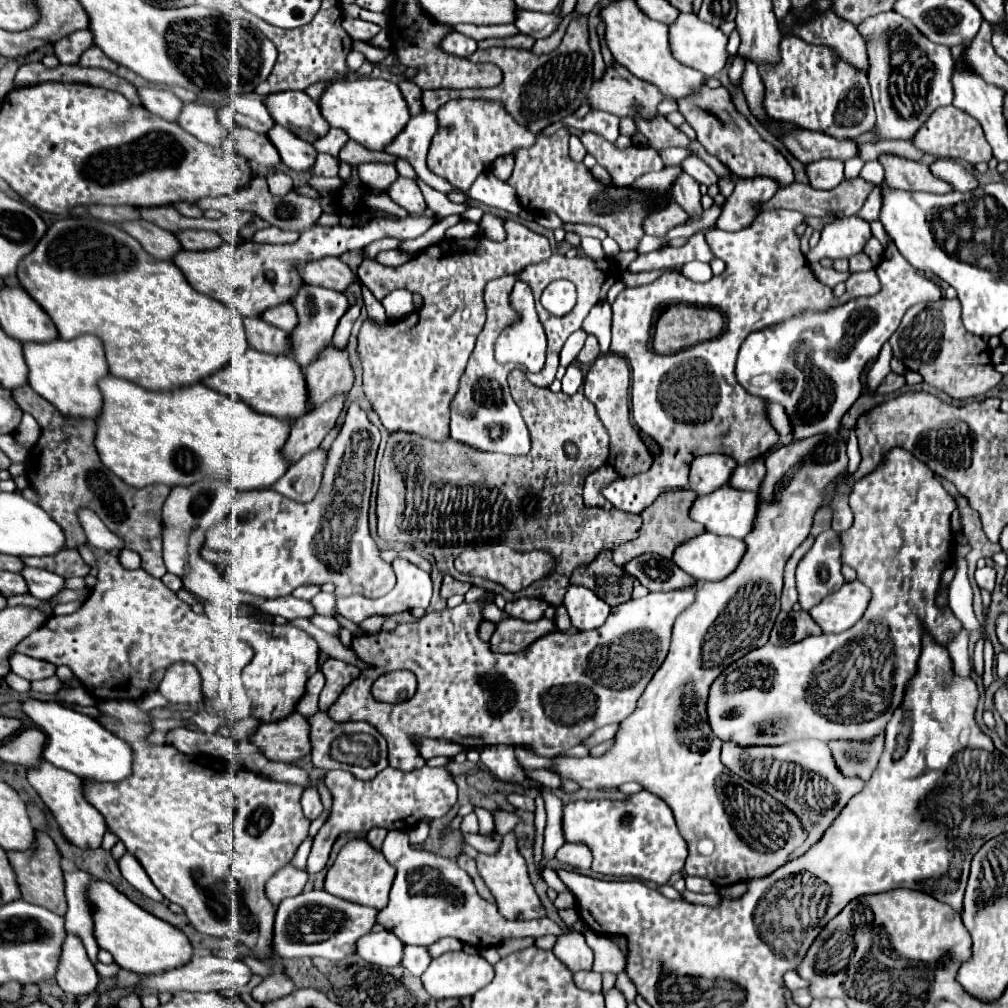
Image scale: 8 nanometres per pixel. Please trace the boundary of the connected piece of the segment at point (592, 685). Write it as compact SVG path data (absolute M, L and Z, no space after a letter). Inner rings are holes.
M692 585L690 589L648 593L642 599L626 601L612 609L610 617L600 629L578 633L548 633L534 641L526 651L512 655L494 653L492 647L480 641L476 635L476 629L483 620L482 605L493 602L494 597L492 591L486 590L475 602L463 602L454 609L426 613L422 619L400 623L386 633L354 637L352 651L360 661L370 663L370 669L360 671L360 675L338 695L338 699L330 705L328 715L338 723L366 721L380 729L382 737L388 741L390 767L400 771L414 771L426 764L418 755L418 749L410 745L410 737L448 739L466 749L482 749L486 745L498 743L528 743L538 755L556 757L562 751L578 745L598 727L618 723L636 709L636 701L668 655L672 625L676 617L694 603L696 585ZM390 669L414 671L418 679L418 691L412 699L400 703L380 703L372 697L370 687L376 681L376 675L382 675Z

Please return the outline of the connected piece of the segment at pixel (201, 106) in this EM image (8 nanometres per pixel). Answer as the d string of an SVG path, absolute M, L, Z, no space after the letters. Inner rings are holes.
M184 103L178 125L212 147L220 147L226 137L226 131L220 129L220 123L216 121L216 109L208 103Z

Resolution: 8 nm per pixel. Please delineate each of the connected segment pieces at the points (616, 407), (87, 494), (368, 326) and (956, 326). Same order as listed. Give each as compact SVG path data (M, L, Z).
M616 353L600 355L592 363L592 367L586 375L586 383L584 383L586 399L596 407L596 413L600 415L600 421L604 423L608 435L612 437L608 465L614 467L620 475L634 475L638 471L648 471L650 465L652 465L650 451L646 449L646 445L642 443L642 439L638 435L638 431L630 423L630 386L631 372L628 362Z
M28 385L12 389L12 397L22 411L30 413L38 421L42 429L40 441L36 443L36 447L30 449L26 459L26 479L38 495L38 505L62 527L66 535L66 549L88 545L76 513L80 507L90 507L94 513L98 513L104 525L124 541L126 549L136 551L142 557L144 571L154 577L162 577L166 573L166 567L162 561L160 509L170 493L168 485L148 485L136 489L126 485L108 467L104 467L94 447L94 419L64 417L56 407L44 401Z
M504 221L504 229L504 241L492 241L486 235L442 239L400 267L384 267L374 259L362 261L358 277L378 301L394 289L406 289L422 297L422 307L408 317L384 325L366 319L358 333L362 389L390 433L420 433L432 441L450 435L448 407L484 325L484 287L488 279L518 273L524 265L540 263L552 255L548 239L522 223Z
M942 297L934 303L920 303L910 307L900 327L890 337L890 347L894 351L894 357L898 357L906 369L920 373L928 385L942 389L952 399L970 399L984 395L1002 379L1002 375L992 365L988 343L964 329L958 299L950 301Z

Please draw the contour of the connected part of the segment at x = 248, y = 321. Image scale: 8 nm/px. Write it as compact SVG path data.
M244 317L244 331L248 347L264 353L288 353L288 333L268 325L260 317Z

